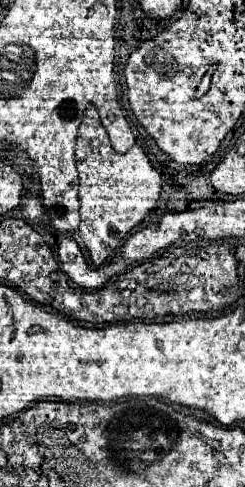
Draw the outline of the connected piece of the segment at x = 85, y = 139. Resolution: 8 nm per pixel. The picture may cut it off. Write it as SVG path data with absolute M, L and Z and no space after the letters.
M87 105L79 125L75 157L81 201L79 235L85 249L89 251L91 263L99 267L123 245L127 235L145 219L145 215L155 209L161 195L161 175L151 167L145 151L139 145L129 149L125 155L113 151L93 105Z

